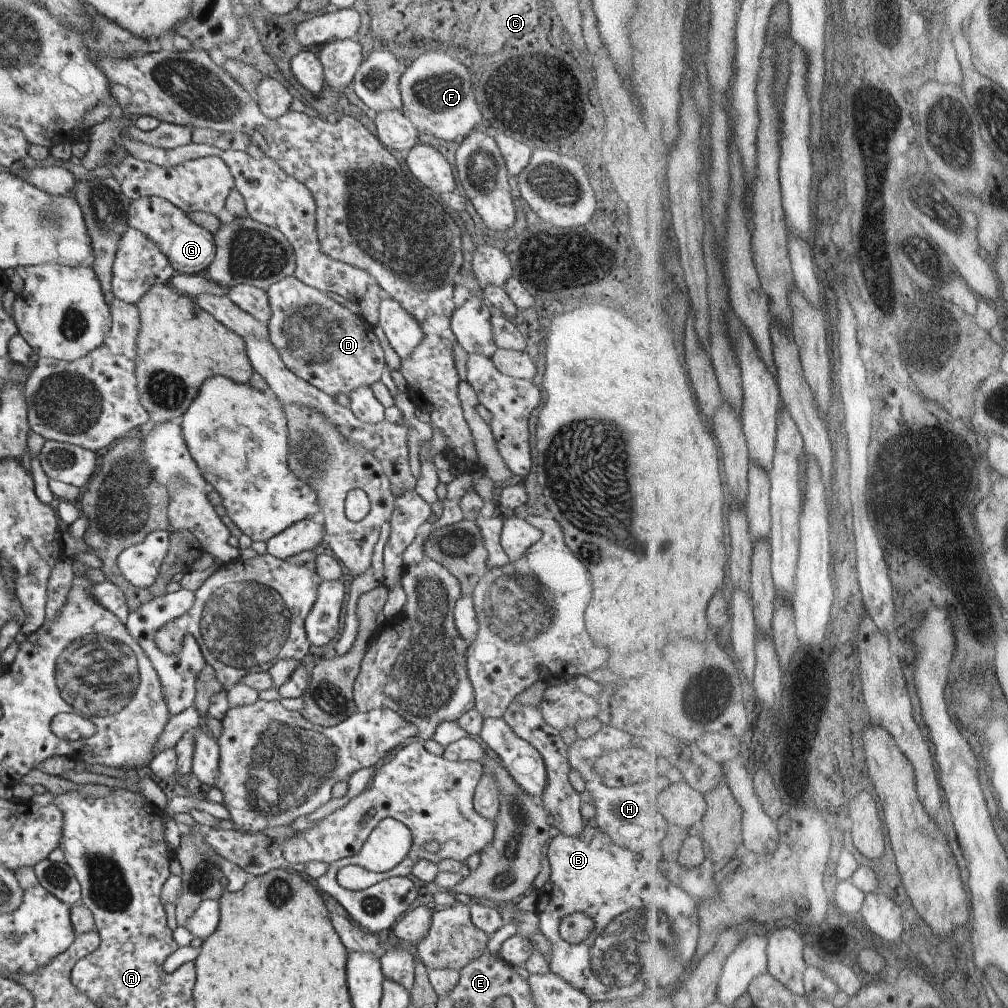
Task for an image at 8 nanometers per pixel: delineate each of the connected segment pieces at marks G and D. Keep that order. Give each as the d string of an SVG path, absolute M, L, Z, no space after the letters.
M154 195L134 199L127 211L127 226L147 236L159 248L159 251L166 255L176 274L195 275L208 269L212 264L215 257L213 234L194 222L194 218L190 218L169 200Z
M286 277L271 284L267 290L267 297L271 308L269 340L281 354L286 368L296 376L307 380L327 395L349 394L362 385L371 387L377 380L381 380L385 371L384 353L376 335L374 327L370 326L359 315L353 315L347 308L328 298L325 292L304 284L296 277Z

